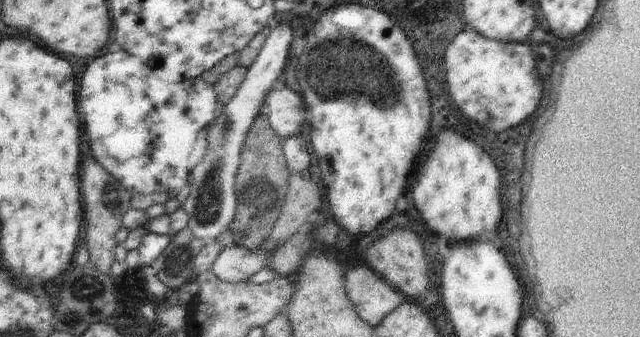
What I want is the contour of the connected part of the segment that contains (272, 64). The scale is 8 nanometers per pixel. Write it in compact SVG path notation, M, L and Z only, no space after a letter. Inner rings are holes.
M281 23L271 30L259 55L248 67L241 87L209 126L205 155L201 162L191 169L190 192L181 204L189 213L188 228L197 239L208 239L214 242L229 231L229 225L234 220L238 204L234 185L241 165L240 155L243 143L251 131L255 117L259 112L264 112L265 97L273 91L273 83L283 74L294 39L295 33L289 25Z

